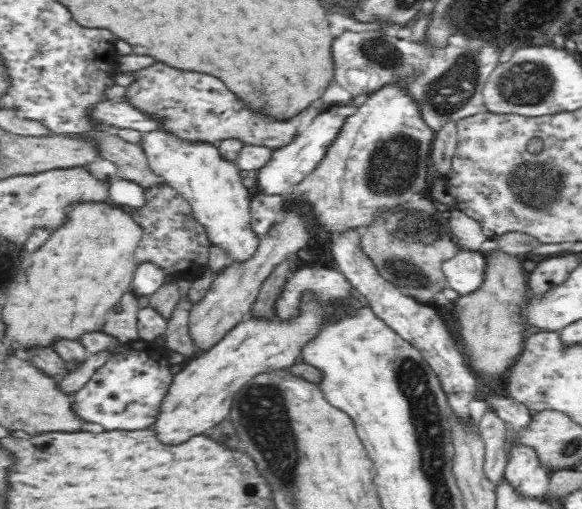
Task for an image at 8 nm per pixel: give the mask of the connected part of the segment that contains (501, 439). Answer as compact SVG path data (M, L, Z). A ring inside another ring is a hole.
M492 409L479 420L479 432L485 443L485 474L494 485L505 479L509 452L506 449L506 430L508 424Z

